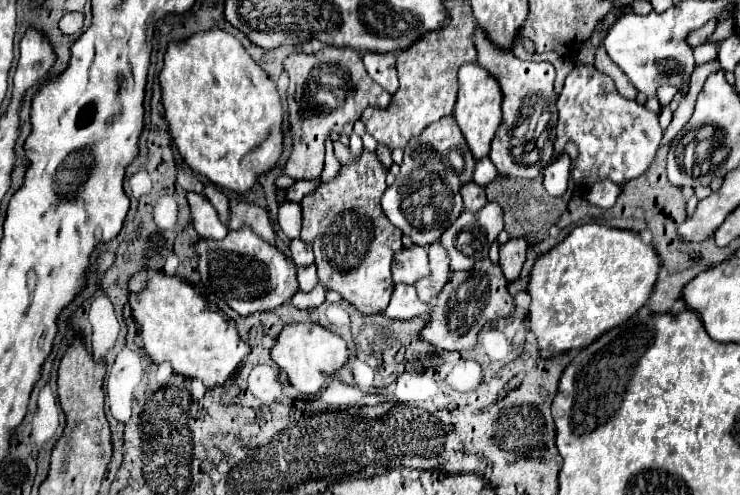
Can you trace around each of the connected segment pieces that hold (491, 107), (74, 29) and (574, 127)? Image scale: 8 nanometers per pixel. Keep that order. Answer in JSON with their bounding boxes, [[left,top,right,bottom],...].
[[453,64,503,160],[59,12,83,34],[555,64,663,188]]

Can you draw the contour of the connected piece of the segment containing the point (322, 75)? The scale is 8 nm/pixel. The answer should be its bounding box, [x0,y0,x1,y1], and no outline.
[283,46,391,180]

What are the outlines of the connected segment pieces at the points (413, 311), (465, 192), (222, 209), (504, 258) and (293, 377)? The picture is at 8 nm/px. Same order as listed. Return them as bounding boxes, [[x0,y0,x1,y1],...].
[[385,284,429,320],[461,182,487,212],[203,184,229,224],[499,238,527,282],[271,322,347,394]]

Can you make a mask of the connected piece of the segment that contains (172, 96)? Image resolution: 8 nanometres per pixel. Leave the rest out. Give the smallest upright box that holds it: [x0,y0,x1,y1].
[159,28,283,192]

